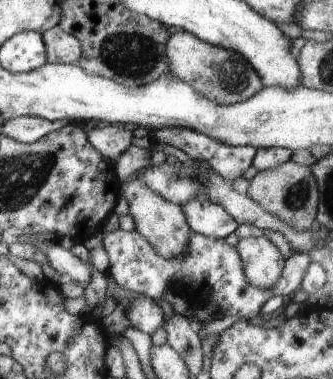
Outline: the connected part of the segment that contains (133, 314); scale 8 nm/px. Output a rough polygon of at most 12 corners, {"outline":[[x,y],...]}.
{"outline":[[137,295],[124,312],[149,336],[163,327],[157,301]]}

